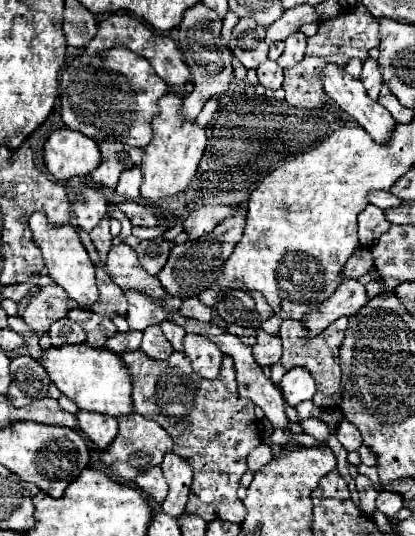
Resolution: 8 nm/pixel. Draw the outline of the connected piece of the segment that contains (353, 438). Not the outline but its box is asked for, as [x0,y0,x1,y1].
[336,420,362,452]

